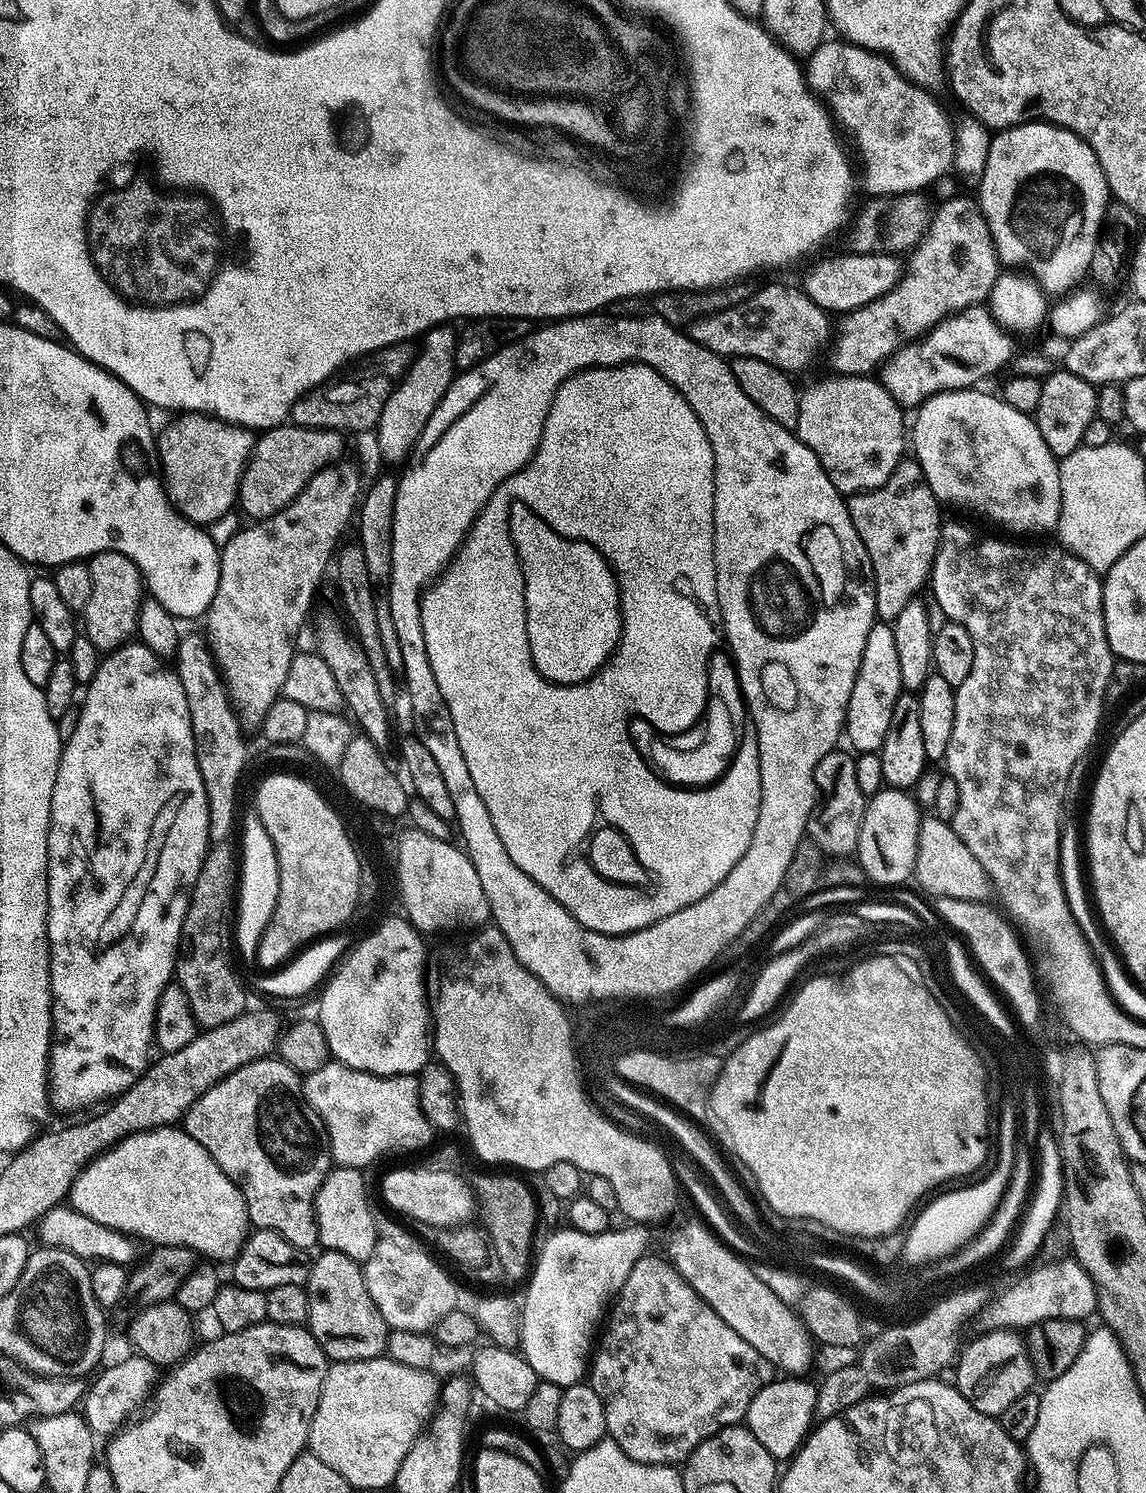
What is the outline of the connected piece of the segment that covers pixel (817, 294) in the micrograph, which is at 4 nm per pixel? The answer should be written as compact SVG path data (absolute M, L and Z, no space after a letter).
M858 252L847 255L824 261L802 281L806 295L829 314L847 314L882 298L882 294L899 284L906 272L901 257L896 254Z

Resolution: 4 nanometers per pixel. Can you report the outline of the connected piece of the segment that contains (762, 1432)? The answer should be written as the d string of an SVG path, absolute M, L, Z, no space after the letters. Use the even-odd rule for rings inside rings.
M773 1378L758 1394L754 1394L754 1402L750 1402L750 1410L746 1417L746 1427L766 1446L766 1450L777 1462L787 1462L795 1456L804 1441L808 1439L813 1427L816 1415L816 1390L817 1385L811 1384L808 1378Z

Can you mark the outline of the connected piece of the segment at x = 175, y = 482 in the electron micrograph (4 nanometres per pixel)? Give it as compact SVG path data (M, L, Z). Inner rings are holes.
M185 412L172 418L161 432L159 429L156 436L158 472L169 503L191 524L209 526L229 515L237 507L240 479L244 467L248 465L253 443L254 436L249 429L239 428L237 424L227 424L225 420L215 420L212 416L203 416L200 412Z

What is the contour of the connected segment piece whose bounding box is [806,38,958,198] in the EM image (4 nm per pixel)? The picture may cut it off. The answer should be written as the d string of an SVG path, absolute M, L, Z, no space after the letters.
M843 38L835 39L825 39L807 57L806 75L809 87L826 99L835 119L841 125L844 123L856 138L864 154L863 187L865 184L876 198L900 196L904 192L927 189L927 184L935 185L941 178L947 177L954 168L958 132L954 120L952 124L943 106L932 97L935 95L905 76L887 56L850 44Z

